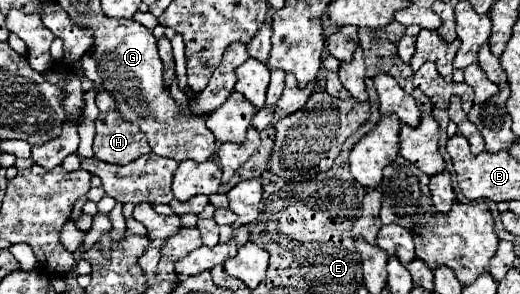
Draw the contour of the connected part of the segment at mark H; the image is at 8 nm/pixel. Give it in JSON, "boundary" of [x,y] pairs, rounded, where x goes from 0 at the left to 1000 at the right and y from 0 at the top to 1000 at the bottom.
{"boundary":[[[227,374],[188,388],[181,469],[181,524],[188,544],[208,558],[250,558],[288,517],[292,503],[281,456],[262,422],[242,415]]]}

